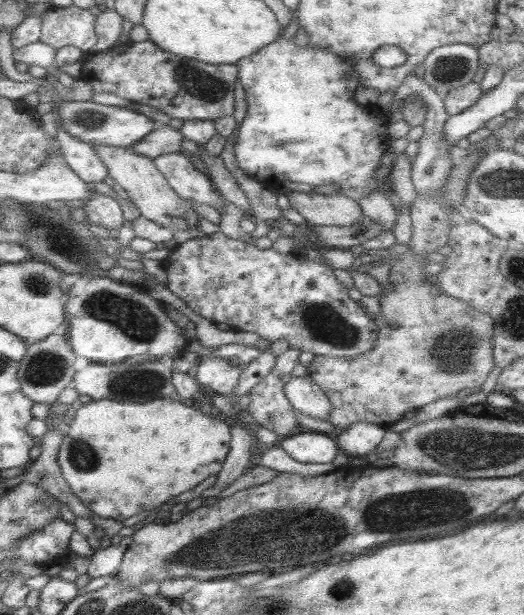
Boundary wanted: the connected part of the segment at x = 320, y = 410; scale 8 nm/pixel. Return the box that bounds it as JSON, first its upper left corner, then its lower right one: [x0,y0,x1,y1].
[283,377,331,421]

